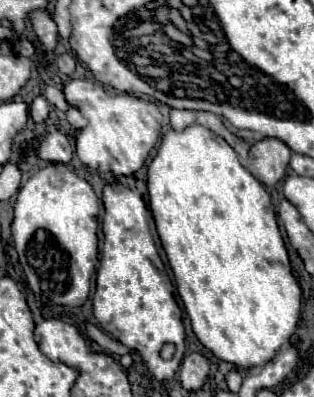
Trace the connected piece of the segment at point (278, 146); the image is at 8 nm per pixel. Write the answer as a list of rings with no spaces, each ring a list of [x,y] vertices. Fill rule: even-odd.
[[[265,138],[249,150],[249,170],[265,186],[275,186],[287,172],[291,150],[277,138]]]

